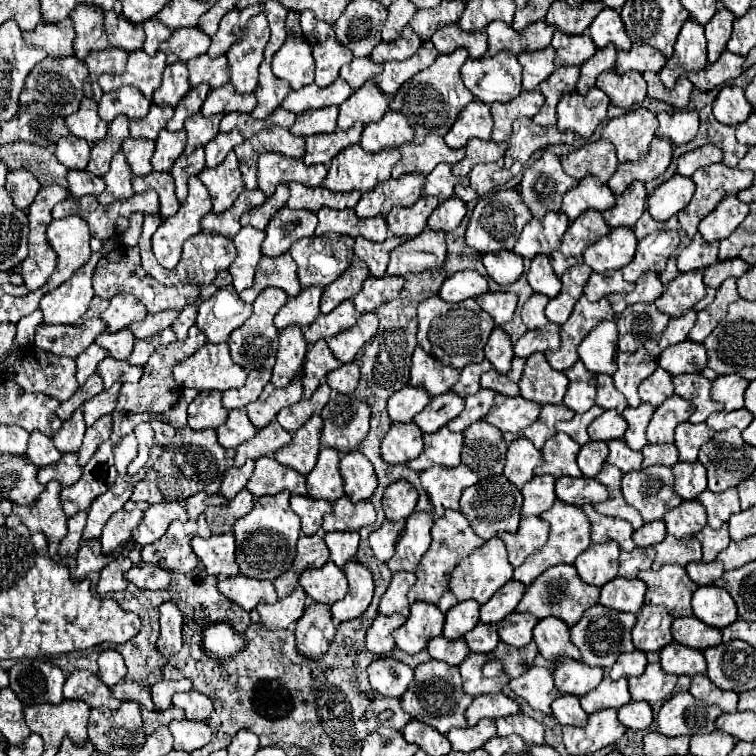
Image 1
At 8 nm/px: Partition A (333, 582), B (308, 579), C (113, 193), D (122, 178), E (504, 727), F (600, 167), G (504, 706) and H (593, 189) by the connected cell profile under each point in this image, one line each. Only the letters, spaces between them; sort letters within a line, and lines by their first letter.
A B
C D
E
F
G
H

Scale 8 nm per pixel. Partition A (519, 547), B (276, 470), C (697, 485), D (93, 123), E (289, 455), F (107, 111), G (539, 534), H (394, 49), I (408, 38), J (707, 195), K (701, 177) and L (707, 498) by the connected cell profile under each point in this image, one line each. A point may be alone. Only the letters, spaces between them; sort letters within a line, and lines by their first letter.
A G
B
C
D
E
F
H I
J K
L

